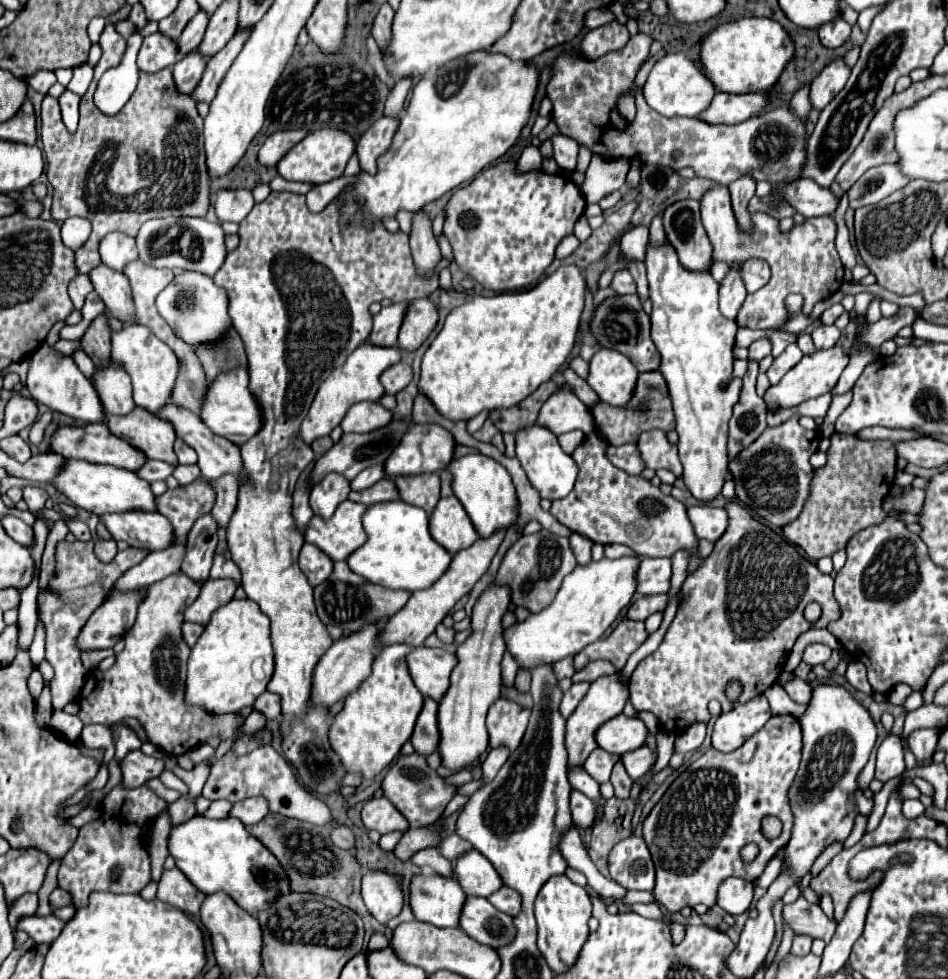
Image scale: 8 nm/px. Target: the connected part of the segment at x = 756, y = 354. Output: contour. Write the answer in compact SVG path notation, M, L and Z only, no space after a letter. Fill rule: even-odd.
M763 336L763 338L759 338L759 340L755 340L751 346L749 346L749 358L751 360L761 360L761 358L765 358L765 356L769 356L771 354L771 340L767 338L767 336Z

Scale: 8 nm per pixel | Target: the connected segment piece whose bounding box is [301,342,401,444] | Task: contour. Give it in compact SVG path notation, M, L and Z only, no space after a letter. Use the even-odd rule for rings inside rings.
M363 342L361 346L355 348L355 352L351 352L347 356L347 360L343 362L343 366L335 368L329 378L319 386L315 400L311 404L309 414L305 416L303 424L301 424L301 438L311 444L315 438L319 436L327 436L335 426L341 424L345 412L361 402L361 400L371 400L377 402L383 396L383 384L379 382L379 376L393 364L397 364L401 360L401 352L397 346L375 346L371 342Z

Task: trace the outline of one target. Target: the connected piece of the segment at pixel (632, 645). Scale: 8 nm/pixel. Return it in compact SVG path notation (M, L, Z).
M621 620L615 630L599 640L593 642L591 646L585 646L577 656L575 656L575 668L581 670L587 662L593 660L609 660L615 664L617 670L621 670L627 662L627 658L647 640L647 630L645 622L635 622L635 620Z

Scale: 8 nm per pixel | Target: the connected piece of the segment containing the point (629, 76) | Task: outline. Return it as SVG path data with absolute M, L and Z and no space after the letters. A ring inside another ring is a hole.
M639 32L623 50L611 52L595 62L575 52L559 56L551 82L547 84L547 96L553 102L553 120L559 130L591 148L603 160L633 158L639 152L643 162L665 164L673 170L691 166L697 176L725 186L741 178L741 174L749 174L757 182L767 180L773 188L771 206L777 206L783 200L783 184L799 180L803 174L803 162L807 162L807 118L799 118L787 104L733 126L713 126L697 118L663 118L647 106L643 92L637 92L637 118L633 124L627 124L617 110L617 98L631 88L641 64L649 56L651 42L647 34Z

